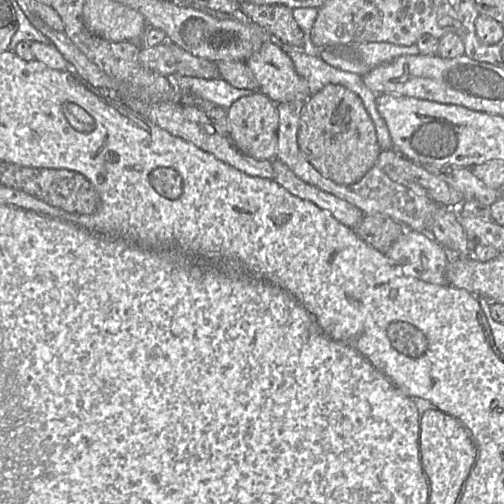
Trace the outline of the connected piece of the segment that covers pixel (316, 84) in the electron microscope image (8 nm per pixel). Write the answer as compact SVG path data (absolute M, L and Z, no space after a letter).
M285 48L285 51L290 56L296 72L307 82L310 95L317 93L328 84L342 85L357 94L373 121L380 149L393 148L387 125L377 110L377 94L364 84L362 76L329 65L315 50Z

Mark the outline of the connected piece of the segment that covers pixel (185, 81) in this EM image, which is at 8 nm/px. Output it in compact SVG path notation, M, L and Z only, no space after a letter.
M175 72L167 79L181 89L188 89L191 93L224 108L226 111L237 99L253 93L248 89L235 88L221 78L196 78L182 76Z

